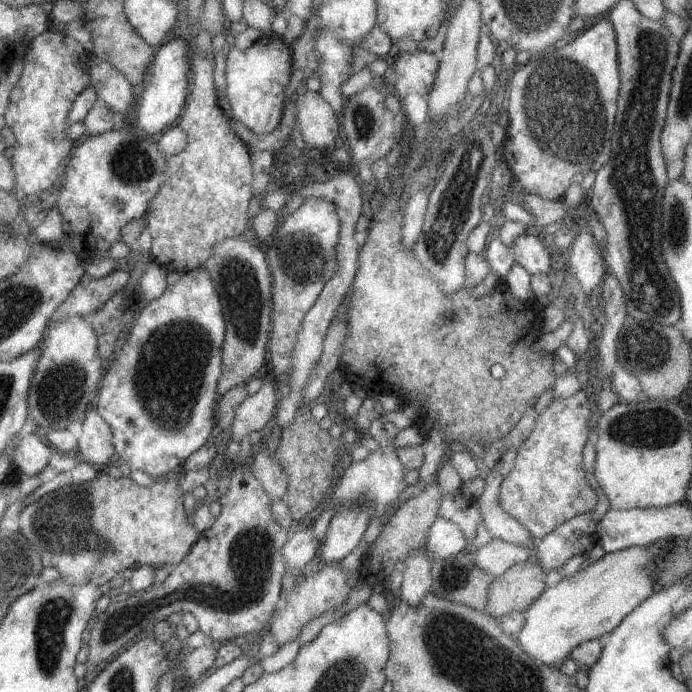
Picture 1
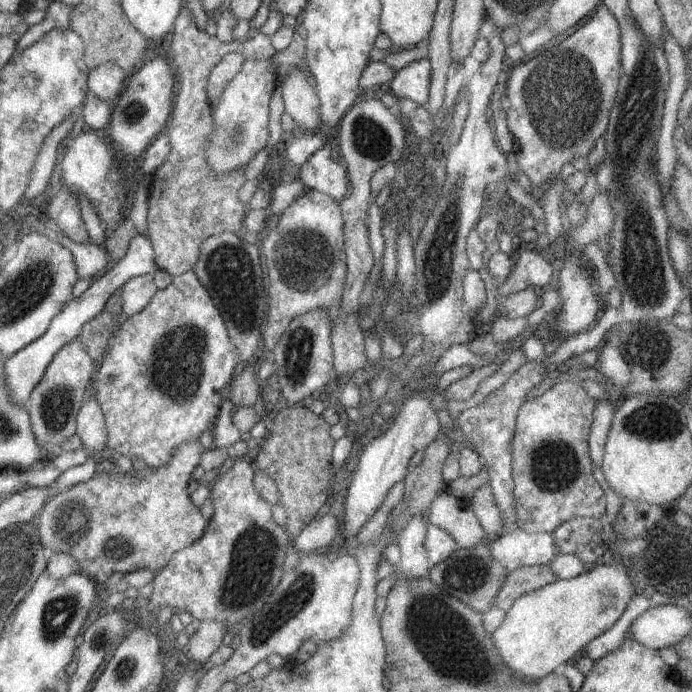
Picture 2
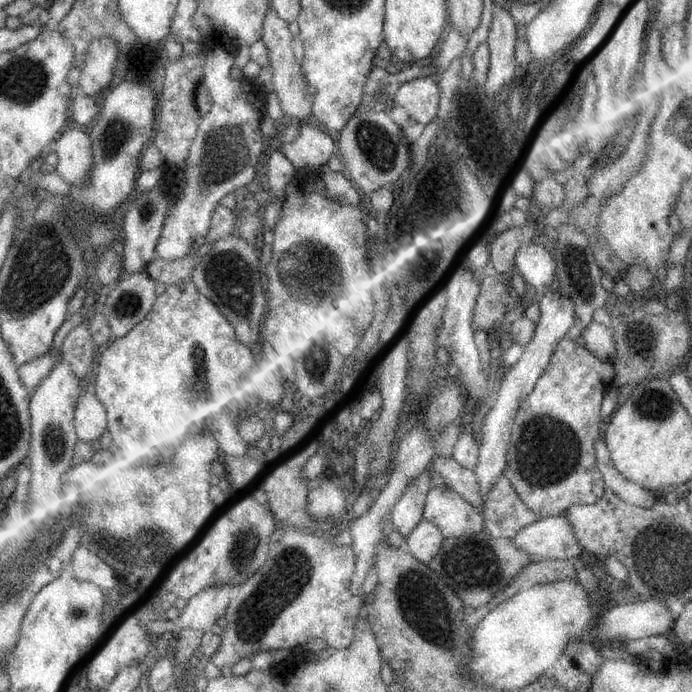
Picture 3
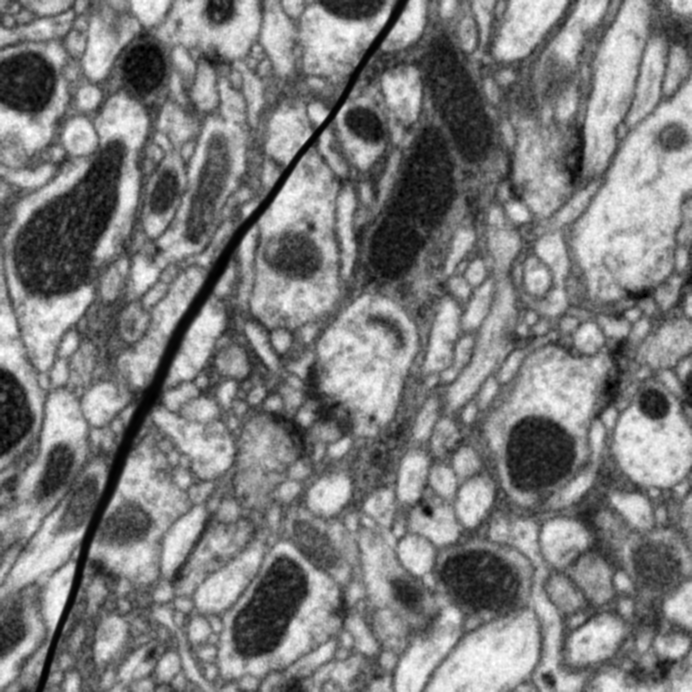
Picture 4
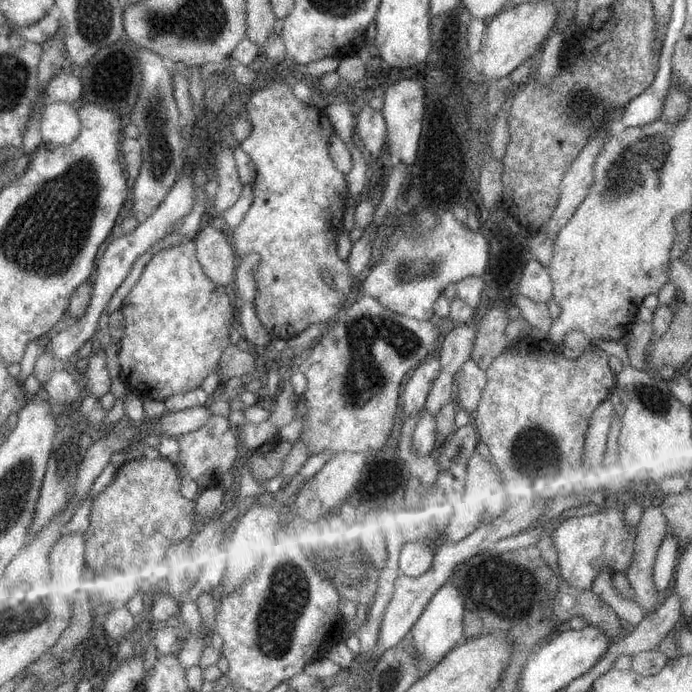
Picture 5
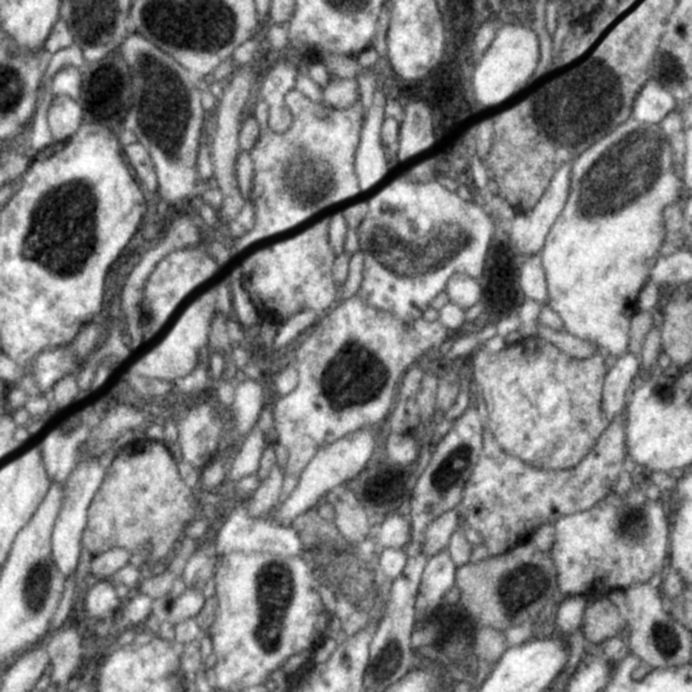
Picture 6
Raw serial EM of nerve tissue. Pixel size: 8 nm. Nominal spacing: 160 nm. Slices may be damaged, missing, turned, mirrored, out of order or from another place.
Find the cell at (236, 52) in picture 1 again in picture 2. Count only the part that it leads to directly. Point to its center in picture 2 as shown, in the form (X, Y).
(241, 120)

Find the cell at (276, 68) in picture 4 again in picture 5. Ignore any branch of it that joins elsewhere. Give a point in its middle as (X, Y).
(260, 16)

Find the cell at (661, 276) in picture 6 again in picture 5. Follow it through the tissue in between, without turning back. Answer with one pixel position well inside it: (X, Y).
(690, 288)

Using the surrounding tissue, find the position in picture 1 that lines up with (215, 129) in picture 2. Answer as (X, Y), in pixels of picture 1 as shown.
(215, 129)

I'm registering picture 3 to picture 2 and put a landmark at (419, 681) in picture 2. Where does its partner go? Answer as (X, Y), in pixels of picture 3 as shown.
(418, 672)

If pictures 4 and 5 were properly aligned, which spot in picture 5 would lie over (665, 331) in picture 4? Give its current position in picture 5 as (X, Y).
(663, 334)

